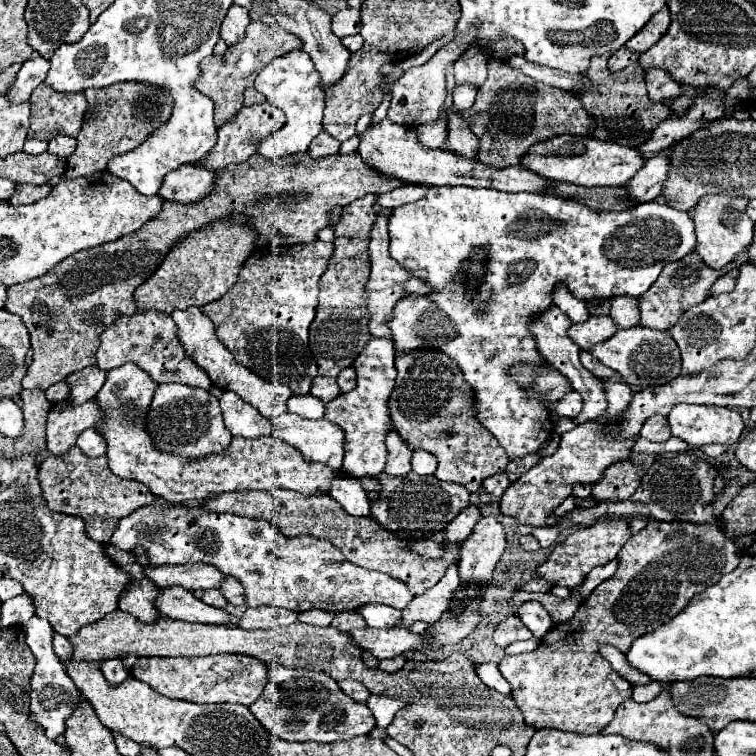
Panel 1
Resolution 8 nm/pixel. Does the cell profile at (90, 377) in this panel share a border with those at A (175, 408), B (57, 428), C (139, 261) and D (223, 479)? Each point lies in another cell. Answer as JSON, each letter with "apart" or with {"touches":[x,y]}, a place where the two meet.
{"A":"apart","B":{"touches":[79,404]},"C":{"touches":[78,370]},"D":{"touches":[101,386]}}

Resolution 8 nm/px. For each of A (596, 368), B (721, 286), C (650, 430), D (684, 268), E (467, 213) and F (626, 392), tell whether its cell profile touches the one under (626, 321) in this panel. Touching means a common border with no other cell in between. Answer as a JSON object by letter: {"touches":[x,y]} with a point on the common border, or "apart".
{"A":"apart","B":"apart","C":"apart","D":{"touches":[639,311]},"E":{"touches":[624,294]},"F":"apart"}

